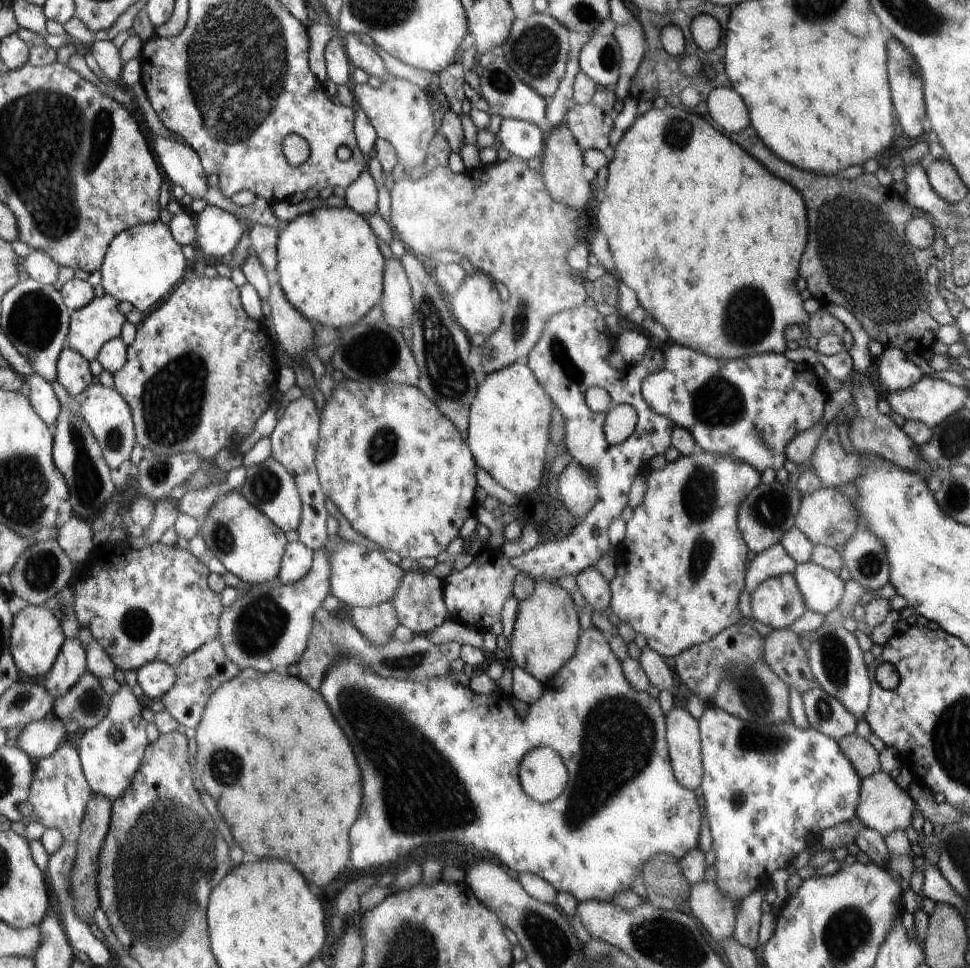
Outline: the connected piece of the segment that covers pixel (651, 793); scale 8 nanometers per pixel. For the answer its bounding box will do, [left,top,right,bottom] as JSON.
[320,628,704,903]

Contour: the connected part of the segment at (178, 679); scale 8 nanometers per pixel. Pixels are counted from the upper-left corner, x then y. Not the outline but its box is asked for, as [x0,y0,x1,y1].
[159,638,241,733]

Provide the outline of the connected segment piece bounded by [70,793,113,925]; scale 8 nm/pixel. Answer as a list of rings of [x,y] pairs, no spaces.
[[[92,793],[90,796],[90,802],[86,806],[86,814],[84,814],[84,820],[82,820],[82,832],[78,836],[78,844],[76,844],[76,862],[75,867],[72,868],[72,876],[70,876],[70,882],[72,882],[72,900],[74,900],[74,908],[76,908],[76,914],[79,918],[87,921],[88,924],[95,924],[95,912],[100,908],[100,896],[98,896],[98,854],[100,854],[100,848],[102,848],[102,842],[110,830],[111,810],[113,804],[110,804],[110,800],[104,800],[102,796],[96,796]]]

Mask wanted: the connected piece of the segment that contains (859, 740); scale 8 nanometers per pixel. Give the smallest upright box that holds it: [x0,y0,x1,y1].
[838,733,881,778]

